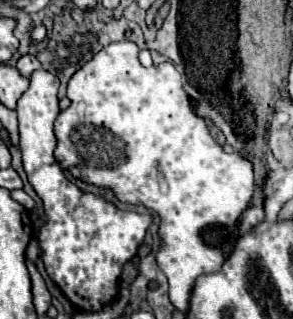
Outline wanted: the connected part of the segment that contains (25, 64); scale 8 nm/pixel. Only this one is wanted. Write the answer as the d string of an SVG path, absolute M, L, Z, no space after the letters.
M23 55L23 57L19 59L19 63L17 63L17 69L19 69L19 73L21 73L23 77L29 79L33 71L41 69L41 63L39 63L33 55Z

